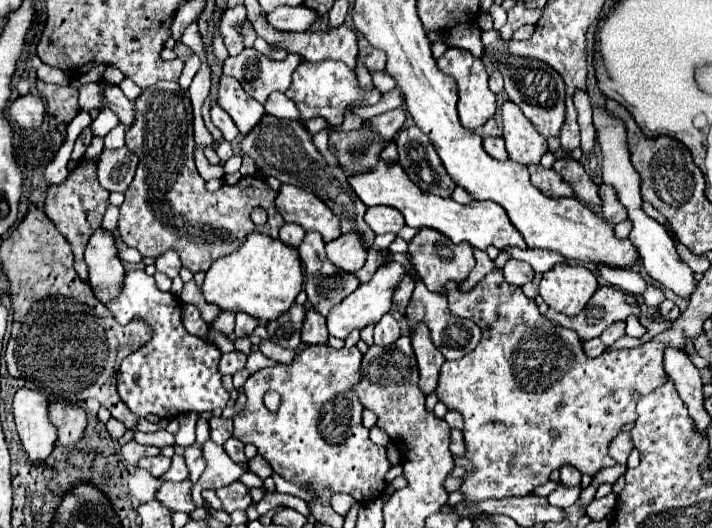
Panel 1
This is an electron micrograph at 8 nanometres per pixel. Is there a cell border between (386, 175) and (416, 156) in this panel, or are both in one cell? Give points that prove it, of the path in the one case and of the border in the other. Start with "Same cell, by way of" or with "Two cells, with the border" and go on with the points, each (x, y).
Two cells, with the border (398, 162), (413, 184), (416, 184), (421, 190), (432, 194)

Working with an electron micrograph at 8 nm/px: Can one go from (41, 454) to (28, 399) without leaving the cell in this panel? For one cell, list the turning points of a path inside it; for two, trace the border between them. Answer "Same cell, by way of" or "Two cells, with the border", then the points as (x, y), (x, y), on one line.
Same cell, by way of (40, 427)

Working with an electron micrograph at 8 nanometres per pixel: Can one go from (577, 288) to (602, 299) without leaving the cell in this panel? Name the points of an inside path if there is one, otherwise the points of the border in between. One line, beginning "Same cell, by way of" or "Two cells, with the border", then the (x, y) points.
Two cells, with the border (550, 309), (567, 316), (576, 316), (591, 301), (593, 294), (601, 287), (601, 284)

